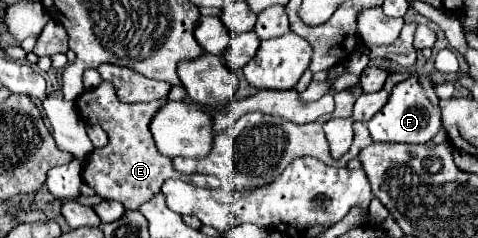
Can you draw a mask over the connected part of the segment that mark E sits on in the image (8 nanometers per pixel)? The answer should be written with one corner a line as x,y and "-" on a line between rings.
102,81
98,89
88,91
82,95
84,101
78,101
78,115
86,117
86,123
100,125
106,129
108,145
94,149
84,165
82,179
86,185
90,185
98,197
102,199
114,199
122,203
126,209
138,209
146,199
154,197
160,189
160,185
166,179
182,179
190,185
204,187
204,189
218,189
220,179
216,175
182,175
174,169
172,159
166,155
160,155
154,147
154,139
150,135
150,119
158,111
158,107
164,101
150,101
150,103
120,103
116,97
116,91
112,83

